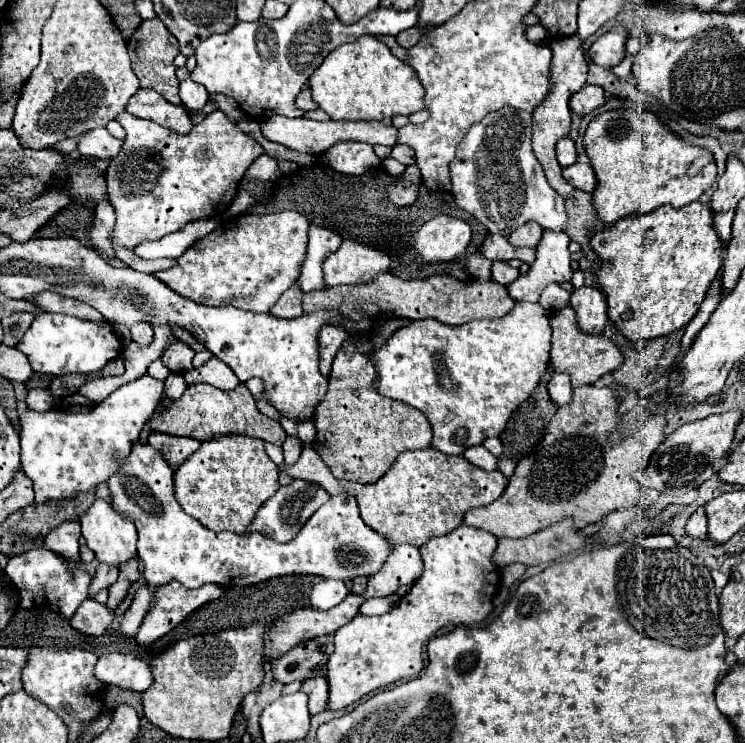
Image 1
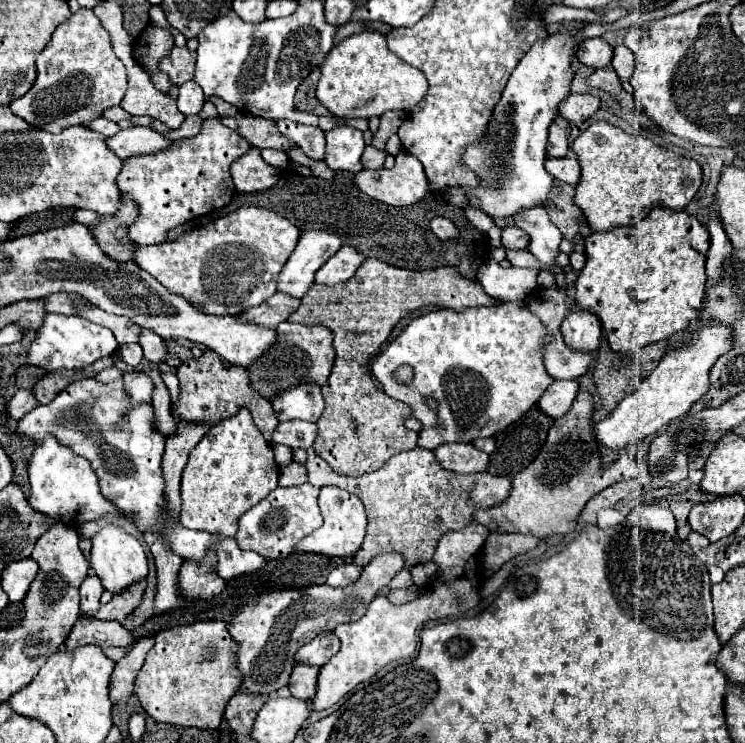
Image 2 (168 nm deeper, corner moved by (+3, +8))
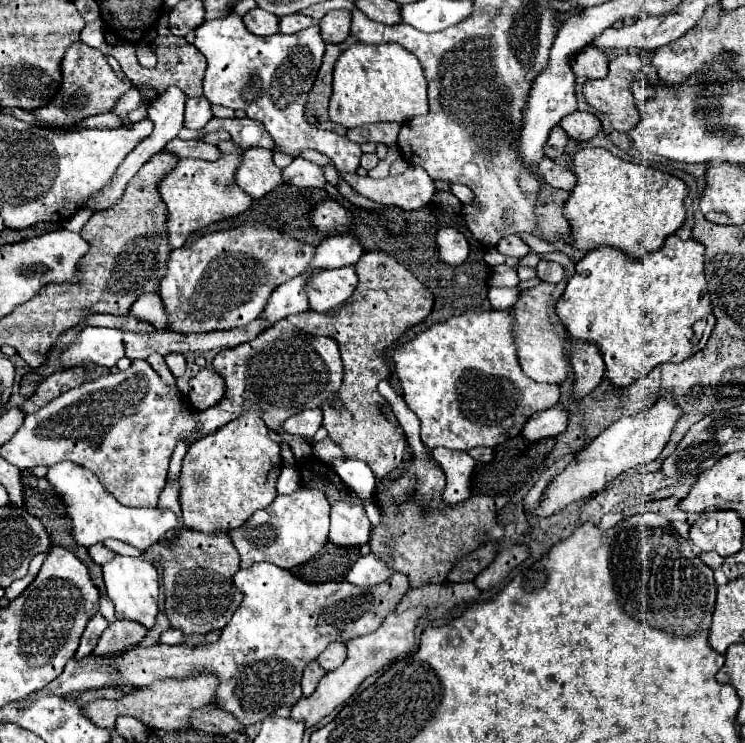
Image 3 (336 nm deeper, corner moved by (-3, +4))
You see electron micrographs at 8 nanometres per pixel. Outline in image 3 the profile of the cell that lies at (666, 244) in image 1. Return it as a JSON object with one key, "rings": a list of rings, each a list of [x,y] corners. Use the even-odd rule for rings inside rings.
{"rings":[[[673,233],[665,239],[661,249],[647,253],[641,261],[635,261],[617,247],[601,245],[599,249],[589,251],[575,265],[575,275],[569,279],[567,289],[557,301],[555,309],[573,339],[585,339],[599,345],[605,357],[605,375],[613,381],[613,385],[625,387],[647,375],[653,367],[667,361],[681,363],[705,347],[705,337],[709,337],[717,321],[711,307],[711,293],[707,291],[705,281],[705,245],[695,239],[681,239]],[[699,319],[707,321],[707,335],[703,335],[703,339],[693,339],[693,323]]]}

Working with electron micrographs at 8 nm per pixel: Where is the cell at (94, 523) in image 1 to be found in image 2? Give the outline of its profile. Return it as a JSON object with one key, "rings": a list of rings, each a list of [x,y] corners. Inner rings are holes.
{"rings":[[[107,525],[103,527],[93,539],[93,549],[91,549],[91,565],[95,569],[95,575],[101,579],[103,589],[111,591],[111,593],[123,593],[125,589],[129,589],[133,583],[141,581],[147,577],[149,573],[149,563],[147,563],[147,555],[141,547],[141,543],[127,535],[121,527],[113,527]]]}

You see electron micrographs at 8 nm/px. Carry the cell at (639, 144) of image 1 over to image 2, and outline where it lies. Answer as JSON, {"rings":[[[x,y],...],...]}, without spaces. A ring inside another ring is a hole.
{"rings":[[[605,121],[593,123],[581,133],[573,141],[573,151],[581,165],[581,181],[575,187],[573,203],[581,207],[591,231],[635,225],[655,207],[685,209],[701,185],[697,161],[665,151],[645,137],[629,135]]]}

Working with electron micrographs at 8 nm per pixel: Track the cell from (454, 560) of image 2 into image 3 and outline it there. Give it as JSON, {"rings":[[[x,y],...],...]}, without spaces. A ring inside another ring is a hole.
{"rings":[[[417,605],[413,609],[407,609],[403,613],[389,613],[385,617],[385,621],[381,623],[379,629],[375,629],[373,633],[355,637],[347,643],[347,659],[341,667],[329,671],[317,685],[315,693],[311,697],[303,697],[301,701],[297,701],[291,709],[293,719],[305,719],[307,727],[317,725],[325,715],[329,715],[335,707],[343,705],[355,691],[357,687],[373,673],[381,671],[383,667],[391,667],[397,659],[403,659],[405,655],[409,655],[415,647],[415,627],[419,623],[419,619],[427,613],[427,607]]]}

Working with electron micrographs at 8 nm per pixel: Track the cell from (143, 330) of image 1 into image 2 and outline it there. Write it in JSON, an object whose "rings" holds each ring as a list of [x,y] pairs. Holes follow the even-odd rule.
{"rings":[[[149,329],[141,331],[139,345],[145,351],[145,359],[149,359],[153,363],[167,363],[171,367],[179,367],[181,365],[181,359],[167,349],[167,343],[157,333],[151,333]]]}

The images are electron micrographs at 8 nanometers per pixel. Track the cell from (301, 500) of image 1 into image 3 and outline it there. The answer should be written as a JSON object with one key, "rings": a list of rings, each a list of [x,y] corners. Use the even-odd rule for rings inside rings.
{"rings":[[[299,487],[291,495],[279,495],[273,505],[253,513],[243,527],[229,533],[235,549],[241,555],[241,567],[259,561],[273,563],[281,569],[291,569],[309,561],[327,543],[329,533],[329,501],[319,489]]]}

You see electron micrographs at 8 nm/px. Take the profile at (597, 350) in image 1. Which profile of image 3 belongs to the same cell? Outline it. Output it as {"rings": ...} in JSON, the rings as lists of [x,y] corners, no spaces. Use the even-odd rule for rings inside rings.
{"rings":[[[539,283],[533,289],[525,289],[513,309],[509,309],[515,319],[515,341],[517,341],[517,355],[519,355],[519,365],[523,373],[535,381],[545,381],[545,383],[563,383],[567,379],[567,373],[571,371],[569,359],[565,357],[563,351],[563,341],[557,335],[553,321],[549,319],[549,303],[551,303],[551,293],[555,285],[551,283]]]}

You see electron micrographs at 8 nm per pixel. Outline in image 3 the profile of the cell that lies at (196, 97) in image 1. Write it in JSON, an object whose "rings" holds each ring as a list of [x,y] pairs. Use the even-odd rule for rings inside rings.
{"rings":[[[189,97],[185,105],[185,127],[189,129],[201,129],[213,119],[211,103],[207,97]]]}

